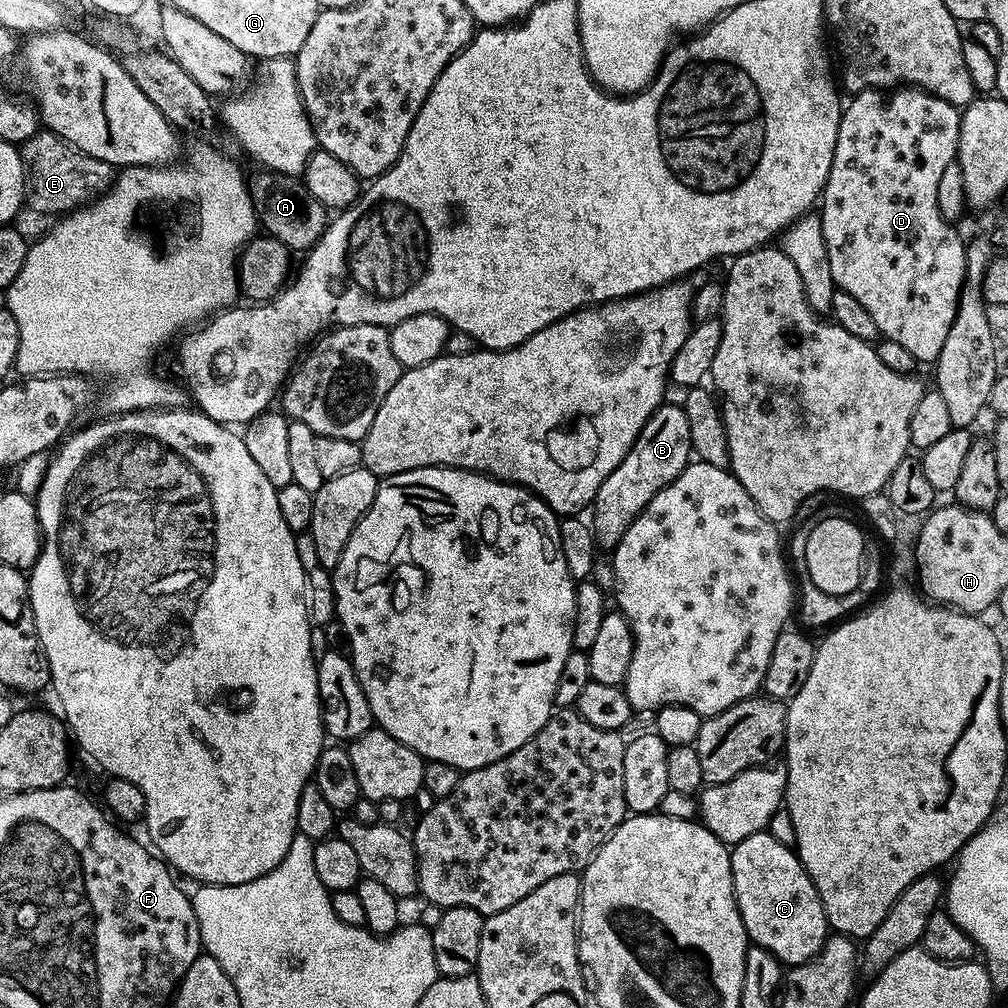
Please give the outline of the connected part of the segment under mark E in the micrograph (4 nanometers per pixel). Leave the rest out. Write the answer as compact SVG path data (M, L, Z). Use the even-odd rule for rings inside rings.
M47 130L19 145L20 156L26 165L26 204L36 212L45 212L51 218L67 214L108 191L114 183L113 165L98 158L90 158L82 150L67 144L61 136Z

